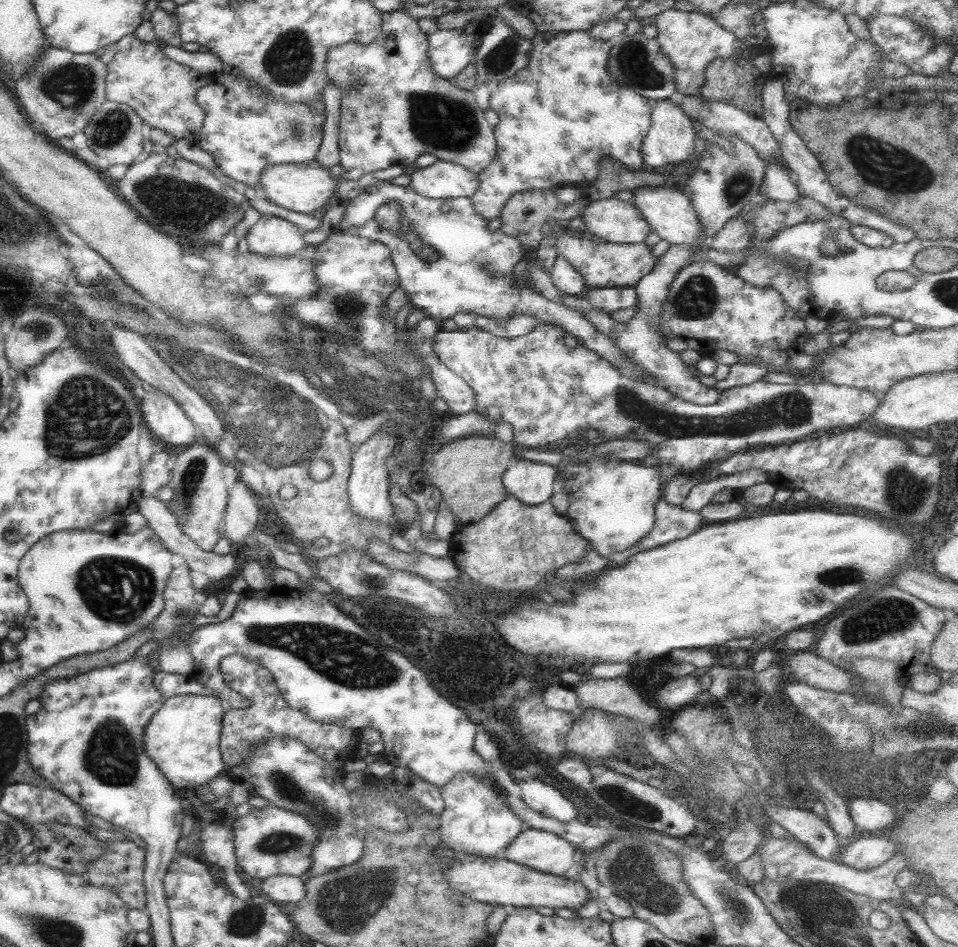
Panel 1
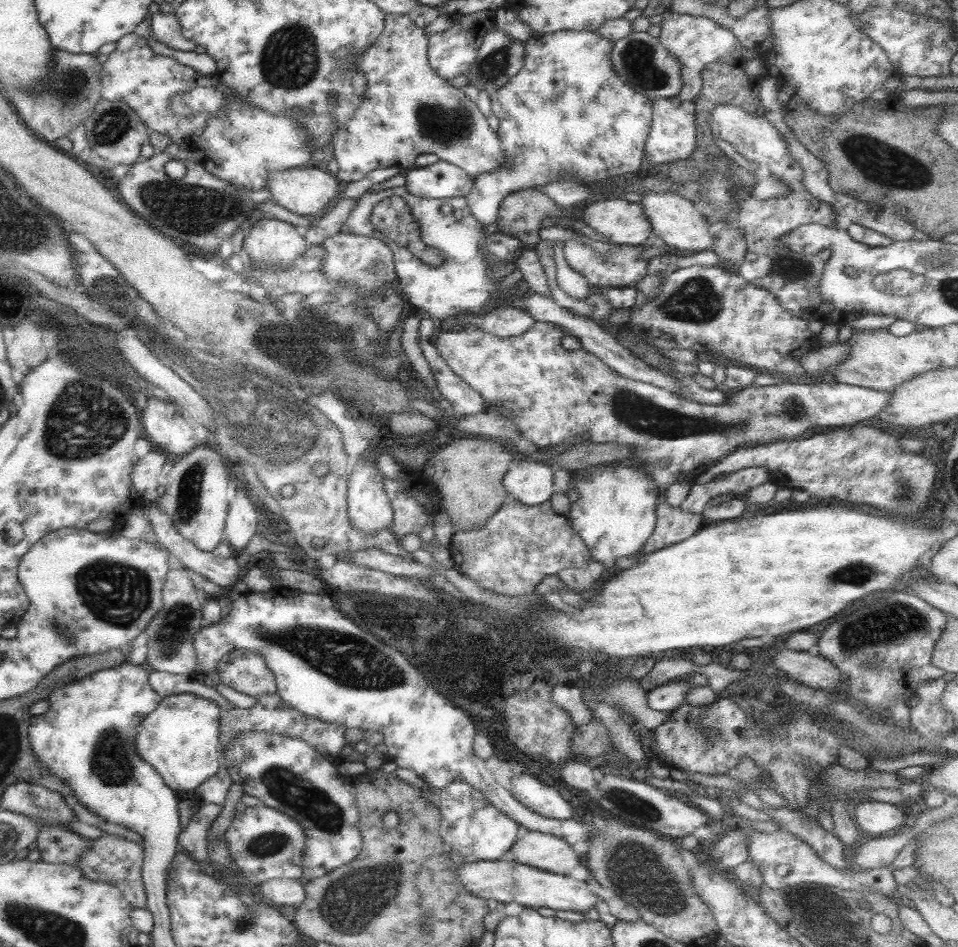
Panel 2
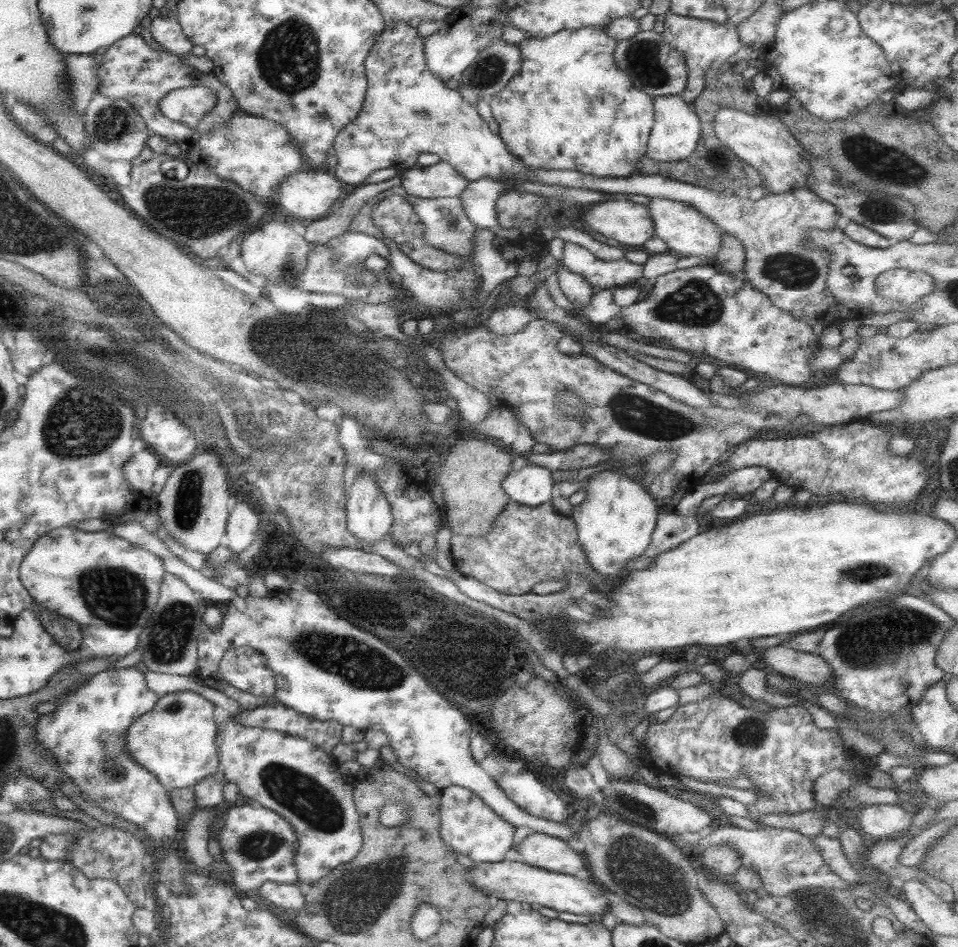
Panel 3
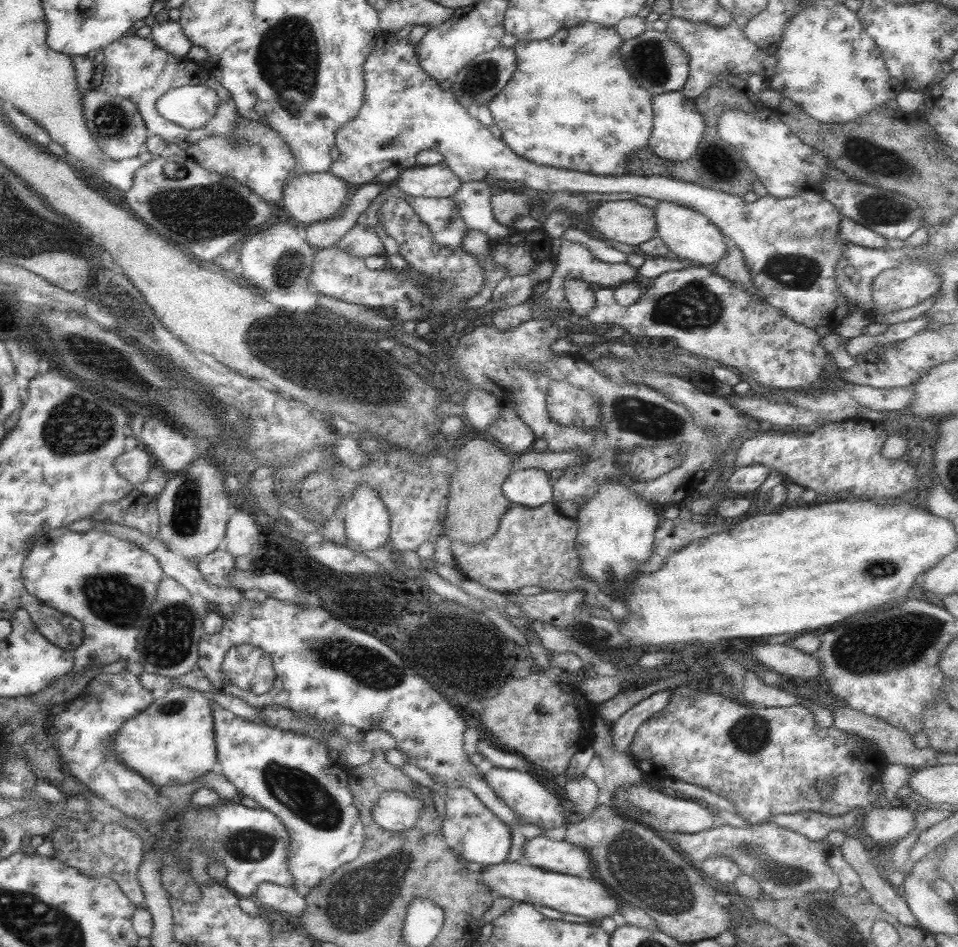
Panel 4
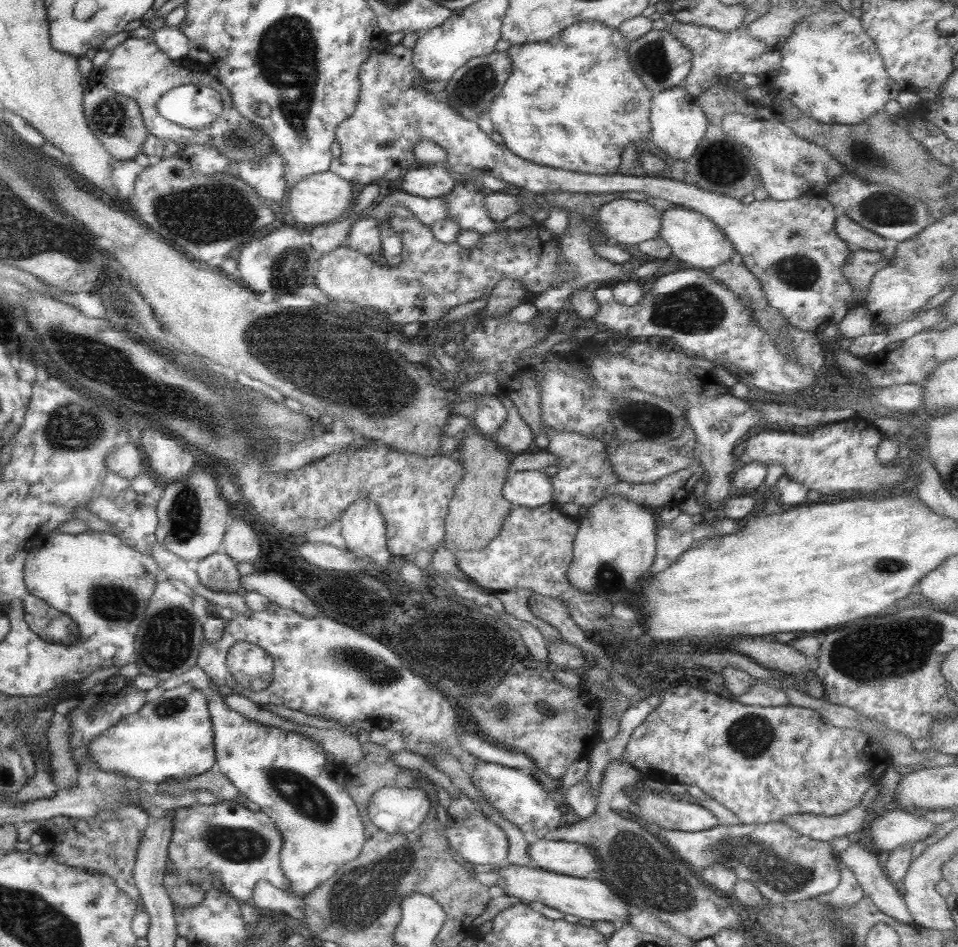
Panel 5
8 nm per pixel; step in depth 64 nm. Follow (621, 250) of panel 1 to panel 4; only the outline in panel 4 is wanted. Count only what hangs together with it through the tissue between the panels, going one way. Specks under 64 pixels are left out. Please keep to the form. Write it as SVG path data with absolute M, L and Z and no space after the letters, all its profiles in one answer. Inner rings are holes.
M560 238L559 252L554 258L554 269L547 279L548 287L541 294L541 297L534 297L533 301L537 304L544 305L548 307L558 306L559 302L563 300L563 285L564 280L571 278L576 278L577 280L582 280L589 285L589 288L593 291L602 288L614 288L622 283L634 282L637 277L637 269L625 263L606 263L591 255L587 246L582 245L578 242L567 241L566 239Z

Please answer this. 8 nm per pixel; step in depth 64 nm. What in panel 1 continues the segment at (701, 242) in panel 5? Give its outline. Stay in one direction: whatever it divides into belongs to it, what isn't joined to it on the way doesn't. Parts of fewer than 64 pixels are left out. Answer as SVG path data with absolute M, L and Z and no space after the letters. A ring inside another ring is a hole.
M641 187L633 189L632 197L632 205L649 225L650 230L660 239L666 240L670 245L696 242L700 231L700 222L698 221L697 213L693 208L690 197L681 192L681 190Z

